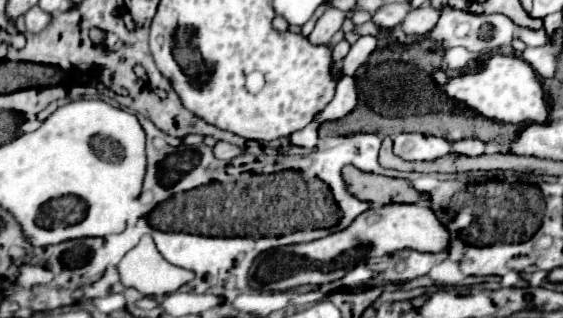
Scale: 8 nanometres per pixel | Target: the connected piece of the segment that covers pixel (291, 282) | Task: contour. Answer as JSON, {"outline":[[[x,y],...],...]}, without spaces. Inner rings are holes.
{"outline":[[[392,203],[382,209],[370,209],[344,231],[318,241],[268,251],[256,259],[250,285],[258,291],[288,291],[300,285],[324,285],[342,279],[350,269],[368,259],[384,257],[400,249],[414,249],[420,253],[442,253],[450,249],[450,229],[440,223],[436,213],[430,209],[430,203]]]}

